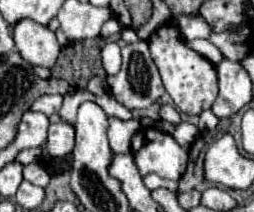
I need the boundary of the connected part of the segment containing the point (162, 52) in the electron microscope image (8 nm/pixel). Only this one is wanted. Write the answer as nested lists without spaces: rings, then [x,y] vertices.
[[[174,22],[162,24],[148,40],[150,44],[150,54],[152,60],[156,62],[164,88],[170,94],[172,102],[176,104],[176,108],[188,116],[198,116],[204,110],[210,110],[212,102],[218,96],[218,72],[216,66],[204,58],[202,54],[198,54],[196,50],[188,48],[184,36],[180,34],[178,26]]]

